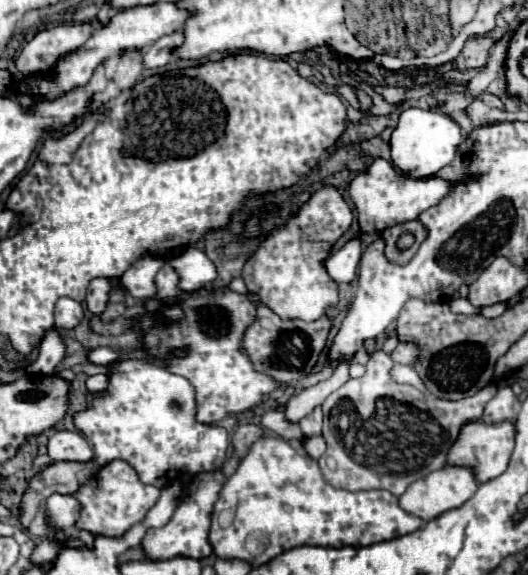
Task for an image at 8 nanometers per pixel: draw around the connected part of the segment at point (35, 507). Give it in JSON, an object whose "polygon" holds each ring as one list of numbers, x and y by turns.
{"polygon":[[57,462,35,474,21,496,19,502,19,522,23,528,29,528,35,514,41,508,41,502,53,492,75,494,77,488,89,480,99,466,91,462]]}

